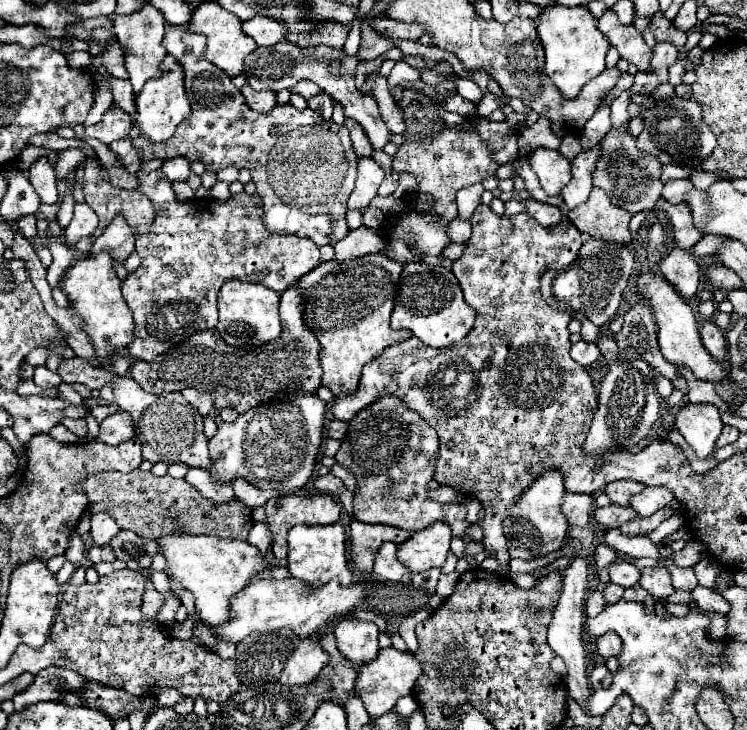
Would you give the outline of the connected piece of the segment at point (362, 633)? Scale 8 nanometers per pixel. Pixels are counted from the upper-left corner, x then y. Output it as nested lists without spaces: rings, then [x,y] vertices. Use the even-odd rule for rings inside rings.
[[[340,620],[334,628],[336,644],[340,654],[354,662],[362,664],[378,654],[378,626],[374,622],[362,622],[362,620]]]

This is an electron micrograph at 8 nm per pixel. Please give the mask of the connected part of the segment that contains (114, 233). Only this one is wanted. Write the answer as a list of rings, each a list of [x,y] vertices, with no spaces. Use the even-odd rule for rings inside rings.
[[[122,216],[114,218],[114,222],[94,242],[92,254],[98,254],[102,250],[112,254],[116,262],[124,262],[134,252],[134,234],[130,234],[130,226],[126,226],[126,220]]]

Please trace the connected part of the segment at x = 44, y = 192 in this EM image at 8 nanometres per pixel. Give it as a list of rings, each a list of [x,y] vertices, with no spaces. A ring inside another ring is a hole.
[[[40,156],[32,166],[30,166],[30,184],[38,192],[40,200],[44,204],[56,204],[58,200],[58,190],[56,190],[56,178],[54,178],[54,168],[48,162],[46,156]]]

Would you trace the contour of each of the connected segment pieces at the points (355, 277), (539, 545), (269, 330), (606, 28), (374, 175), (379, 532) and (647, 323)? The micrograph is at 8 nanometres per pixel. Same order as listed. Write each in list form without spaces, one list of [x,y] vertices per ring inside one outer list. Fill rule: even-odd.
[[[368,254],[366,258],[358,258],[354,262],[324,262],[318,264],[310,274],[300,278],[300,290],[304,294],[304,320],[320,340],[320,362],[322,362],[322,386],[330,388],[334,396],[352,394],[358,388],[362,368],[378,358],[388,346],[396,342],[408,340],[412,334],[408,330],[390,328],[390,314],[394,308],[394,288],[400,278],[402,264],[384,256],[384,254]]]
[[[546,470],[536,476],[534,482],[520,494],[520,498],[510,506],[504,518],[504,536],[508,540],[508,550],[512,558],[542,558],[554,550],[560,550],[568,536],[568,520],[560,512],[560,502],[566,494],[562,484],[562,474],[558,470]]]
[[[228,280],[218,294],[218,332],[230,344],[238,348],[262,346],[272,338],[280,336],[280,316],[278,316],[280,294],[268,290],[262,284],[246,284],[240,280]]]
[[[608,8],[600,20],[598,20],[598,30],[608,36],[610,44],[620,52],[620,56],[628,62],[632,62],[640,72],[648,70],[652,50],[646,46],[642,34],[634,26],[624,26],[618,22],[616,14],[612,8]]]
[[[362,158],[358,162],[358,178],[356,178],[356,186],[348,198],[348,208],[364,210],[376,196],[382,180],[384,180],[382,168],[372,158]]]
[[[358,520],[350,522],[350,552],[352,562],[362,572],[372,572],[372,560],[384,542],[396,542],[402,544],[410,538],[410,532],[398,530],[392,526],[374,526],[374,524],[362,524]]]
[[[638,302],[632,310],[624,314],[624,326],[614,334],[618,344],[618,358],[622,362],[644,358],[654,370],[658,370],[666,378],[676,376],[676,366],[664,360],[656,342],[656,326],[650,308],[644,302]]]

